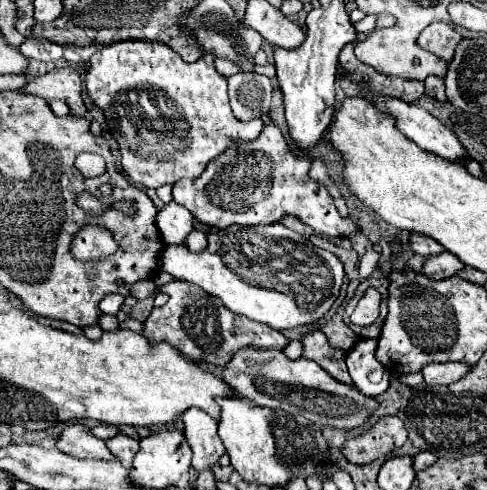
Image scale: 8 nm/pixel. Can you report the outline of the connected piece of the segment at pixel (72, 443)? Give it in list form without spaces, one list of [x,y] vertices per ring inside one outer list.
[[[68,424],[56,440],[56,448],[74,458],[94,458],[94,460],[116,460],[116,456],[106,448],[104,440],[94,438],[90,430],[82,424]]]

